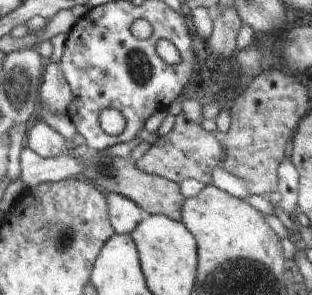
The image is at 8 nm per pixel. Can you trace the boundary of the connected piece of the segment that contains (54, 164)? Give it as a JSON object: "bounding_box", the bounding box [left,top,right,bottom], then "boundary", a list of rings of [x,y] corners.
{"bounding_box":[19,148,84,191],"boundary":[[[24,148],[20,152],[20,167],[19,178],[23,184],[24,191],[34,190],[38,186],[38,182],[42,184],[56,184],[56,182],[62,182],[65,179],[78,178],[78,174],[84,170],[84,164],[80,160],[72,158],[69,154],[60,154],[58,158],[46,159],[38,156],[29,148]]]}

